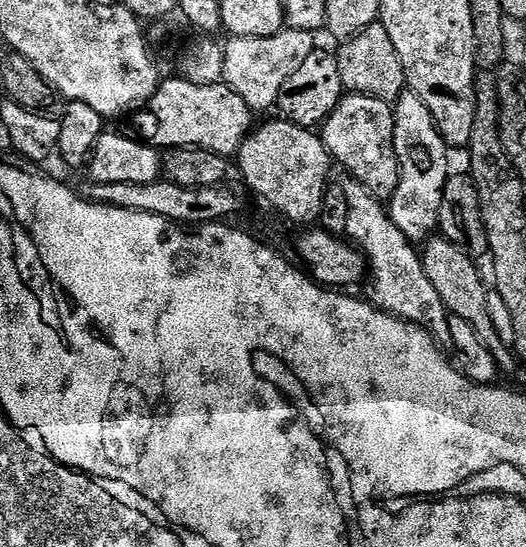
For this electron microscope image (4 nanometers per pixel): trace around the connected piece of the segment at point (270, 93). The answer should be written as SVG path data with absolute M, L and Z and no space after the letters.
M283 29L270 37L246 37L231 38L227 44L226 58L227 67L224 82L240 97L244 97L246 104L255 112L266 111L273 108L282 95L284 85L292 73L308 61L316 50L315 32L295 31Z

